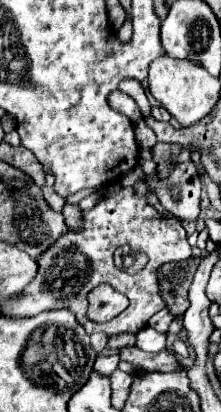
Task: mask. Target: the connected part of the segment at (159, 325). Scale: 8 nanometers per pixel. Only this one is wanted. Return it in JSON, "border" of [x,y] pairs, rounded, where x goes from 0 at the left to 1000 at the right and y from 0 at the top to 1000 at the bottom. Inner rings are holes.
{"border":[[[742,748],[742,752],[724,752],[688,777],[679,777],[679,796],[697,796],[697,801],[715,801],[715,806],[760,806],[760,791],[769,791],[769,782],[787,777],[787,767],[769,762],[769,752],[760,748]]]}

